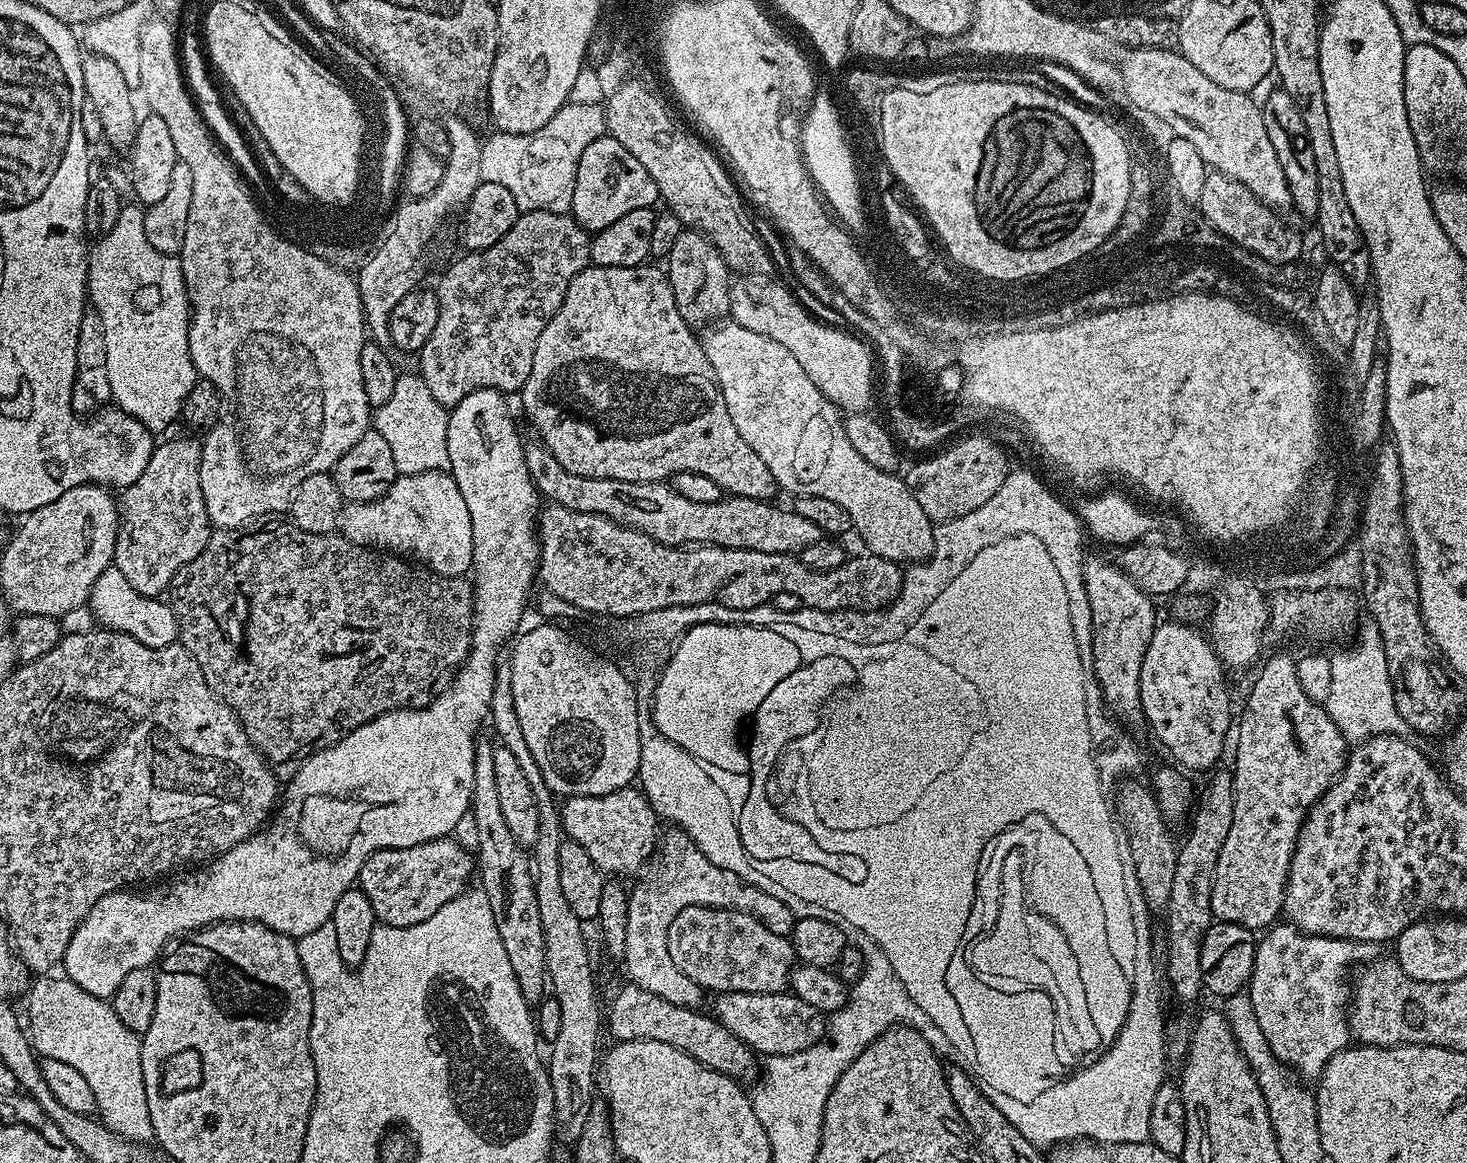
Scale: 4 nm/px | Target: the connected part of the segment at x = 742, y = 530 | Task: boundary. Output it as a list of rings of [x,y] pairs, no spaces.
[[[525,443],[524,461],[530,478],[545,501],[560,504],[571,512],[602,514],[627,528],[637,528],[663,544],[695,546],[717,544],[723,548],[745,548],[766,554],[798,554],[822,538],[814,522],[802,518],[791,507],[775,508],[766,500],[751,500],[745,496],[729,495],[718,502],[690,502],[672,489],[671,483],[618,482],[610,478],[586,478],[570,474],[550,454],[542,443]]]

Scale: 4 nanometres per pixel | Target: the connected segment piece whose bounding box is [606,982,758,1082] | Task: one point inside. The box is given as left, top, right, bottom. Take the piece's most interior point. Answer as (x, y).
(633, 1014)

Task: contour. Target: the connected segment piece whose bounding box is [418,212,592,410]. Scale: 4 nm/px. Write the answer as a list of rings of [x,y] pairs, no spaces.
[[[525,212],[494,245],[480,251],[465,251],[463,255],[441,274],[440,285],[435,285],[438,323],[418,353],[419,376],[430,386],[430,394],[449,410],[462,402],[466,394],[474,394],[474,390],[493,388],[495,392],[511,394],[523,389],[526,378],[530,378],[538,337],[546,330],[546,322],[550,322],[562,306],[570,282],[583,268],[589,267],[592,241],[571,215]]]

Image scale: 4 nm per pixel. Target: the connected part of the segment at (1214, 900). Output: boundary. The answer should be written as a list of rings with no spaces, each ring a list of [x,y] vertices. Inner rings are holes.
[[[1272,656],[1266,660],[1259,665],[1260,673],[1244,700],[1244,713],[1241,716],[1239,713],[1238,727],[1234,732],[1235,740],[1237,736],[1236,768],[1232,772],[1234,822],[1230,826],[1230,834],[1226,834],[1222,854],[1218,854],[1214,886],[1210,894],[1212,914],[1217,921],[1241,924],[1253,930],[1264,930],[1277,923],[1284,906],[1288,871],[1300,827],[1309,810],[1336,781],[1346,759],[1344,735],[1338,726],[1334,726],[1324,704],[1315,704],[1306,698],[1306,692],[1298,682],[1296,660],[1288,656]]]

